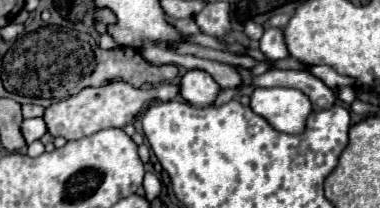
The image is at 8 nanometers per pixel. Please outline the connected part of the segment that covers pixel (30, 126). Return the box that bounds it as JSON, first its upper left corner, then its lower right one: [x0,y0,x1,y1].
[21,118,47,144]

